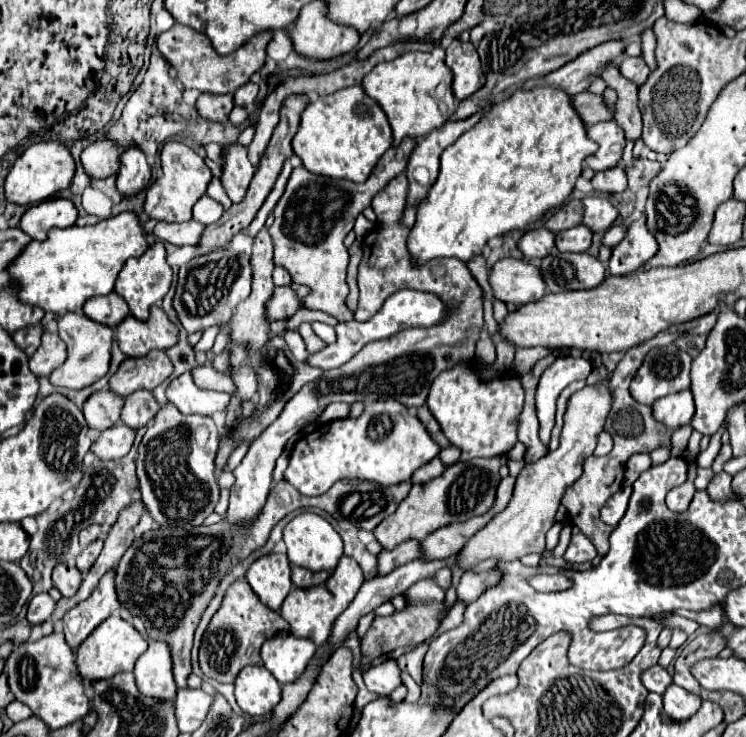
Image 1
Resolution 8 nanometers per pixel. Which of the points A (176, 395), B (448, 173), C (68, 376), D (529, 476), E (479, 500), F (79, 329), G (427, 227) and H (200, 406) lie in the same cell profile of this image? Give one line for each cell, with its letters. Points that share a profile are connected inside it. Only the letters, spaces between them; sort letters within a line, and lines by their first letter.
A H
B G
C F
D
E

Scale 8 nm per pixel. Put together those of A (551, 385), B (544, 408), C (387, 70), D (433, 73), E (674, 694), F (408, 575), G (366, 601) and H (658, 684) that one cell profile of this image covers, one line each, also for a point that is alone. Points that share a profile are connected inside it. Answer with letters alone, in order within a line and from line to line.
A B
C D
E
F G
H

